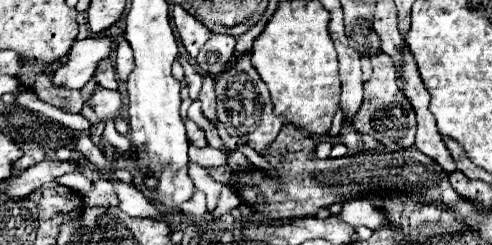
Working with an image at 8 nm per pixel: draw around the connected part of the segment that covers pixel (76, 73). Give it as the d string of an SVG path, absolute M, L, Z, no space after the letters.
M92 34L84 40L76 40L68 54L68 64L54 72L54 84L66 88L82 88L94 74L96 64L112 56L112 38L104 34Z

